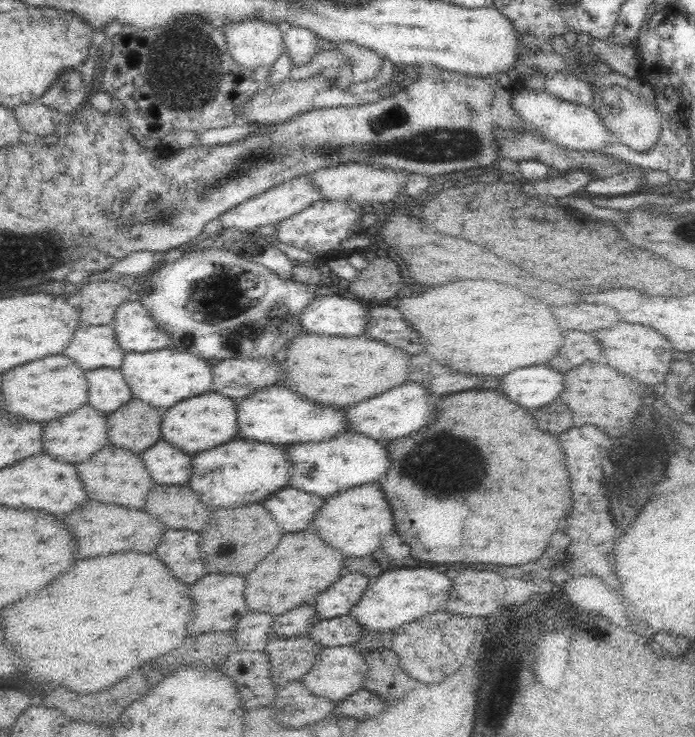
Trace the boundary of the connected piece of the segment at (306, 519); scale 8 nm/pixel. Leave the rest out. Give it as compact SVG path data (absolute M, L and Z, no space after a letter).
M284 488L272 494L264 506L270 510L274 520L282 530L296 532L308 528L312 518L322 506L322 498L294 490L294 488Z

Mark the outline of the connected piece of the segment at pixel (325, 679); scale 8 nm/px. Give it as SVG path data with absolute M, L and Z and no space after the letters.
M353 645L323 647L312 668L300 678L308 692L330 701L341 701L359 691L363 680L356 680L356 649Z

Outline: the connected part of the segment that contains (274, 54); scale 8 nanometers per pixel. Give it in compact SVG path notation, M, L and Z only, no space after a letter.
M246 17L220 25L232 60L244 68L271 67L285 49L280 30L270 21Z

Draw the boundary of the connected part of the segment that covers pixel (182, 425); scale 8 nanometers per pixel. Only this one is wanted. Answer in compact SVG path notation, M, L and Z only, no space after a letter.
M202 394L196 398L186 398L184 402L168 408L162 414L160 432L164 442L184 452L196 452L220 446L236 438L236 404L220 394Z

